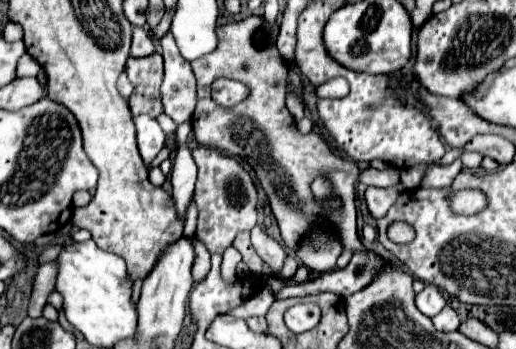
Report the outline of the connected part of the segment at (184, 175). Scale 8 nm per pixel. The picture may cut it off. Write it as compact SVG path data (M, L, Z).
M182 123L176 129L178 149L176 149L176 157L174 157L174 165L172 165L172 173L170 173L172 199L174 199L178 219L182 219L182 221L186 219L188 205L192 203L194 183L196 183L196 163L194 163L194 159L190 155L188 143L186 143L190 131L192 131L190 123Z

